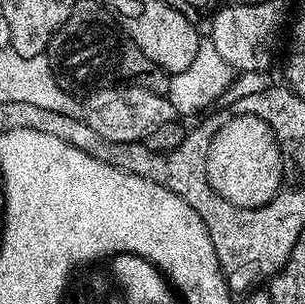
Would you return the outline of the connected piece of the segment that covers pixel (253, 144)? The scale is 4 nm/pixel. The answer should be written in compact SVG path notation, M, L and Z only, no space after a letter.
M237 114L229 117L229 119L228 122L222 122L219 125L215 138L211 141L210 152L207 153L207 168L210 170L213 190L224 199L233 199L241 205L264 206L272 200L274 192L277 191L277 181L281 172L281 155L276 151L275 142L273 142L275 133L268 122L256 114Z

